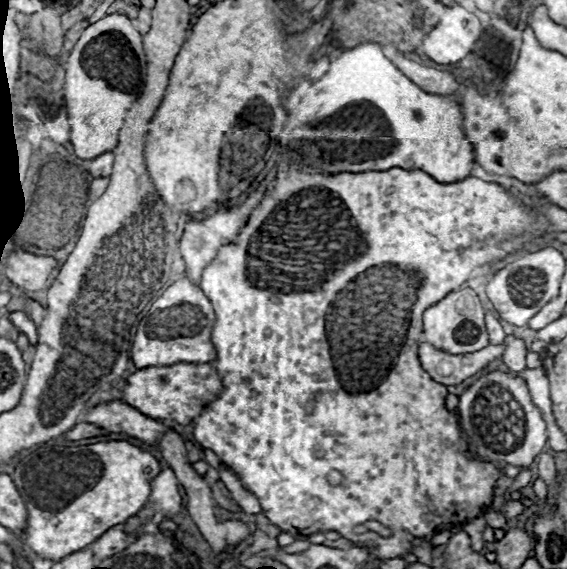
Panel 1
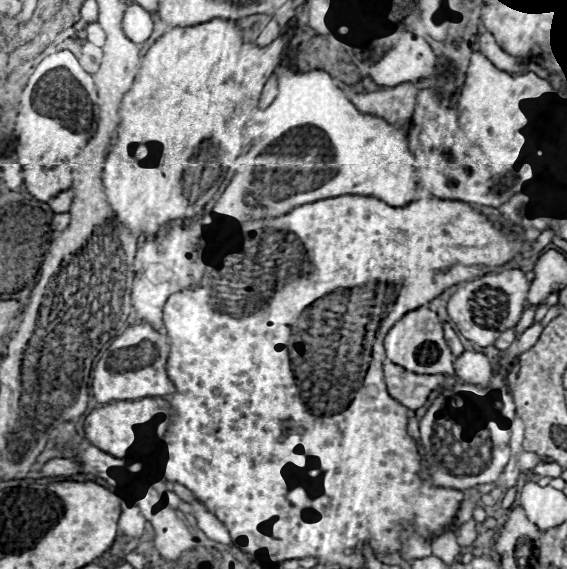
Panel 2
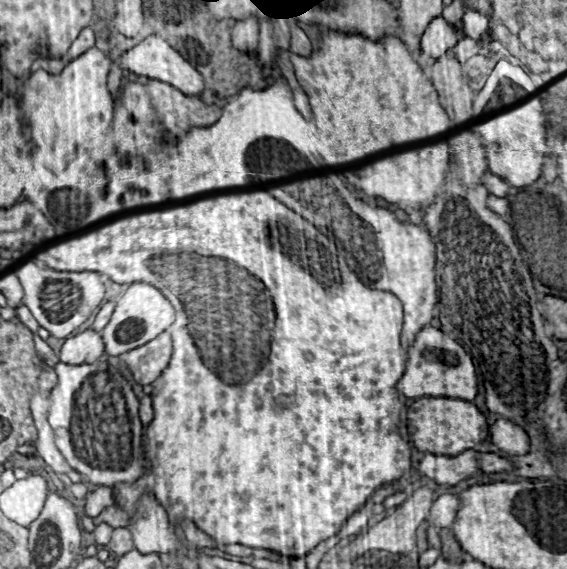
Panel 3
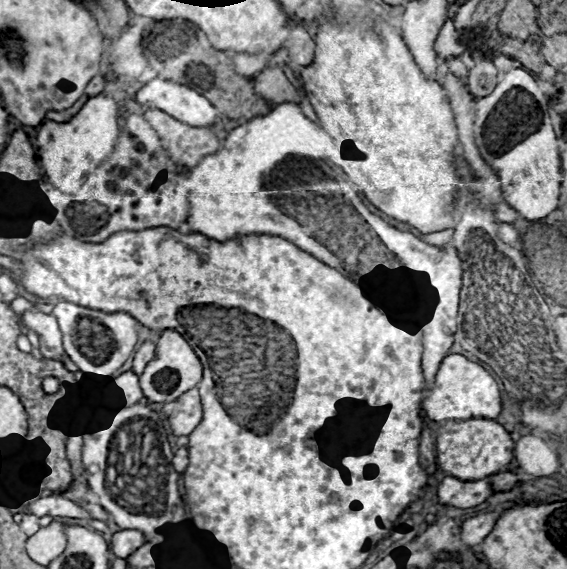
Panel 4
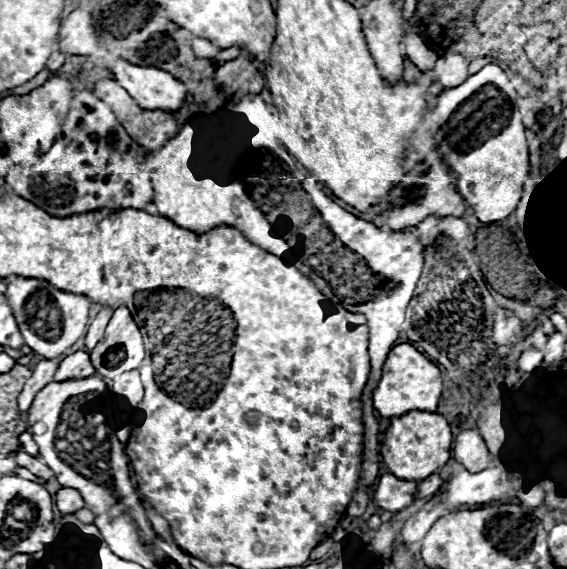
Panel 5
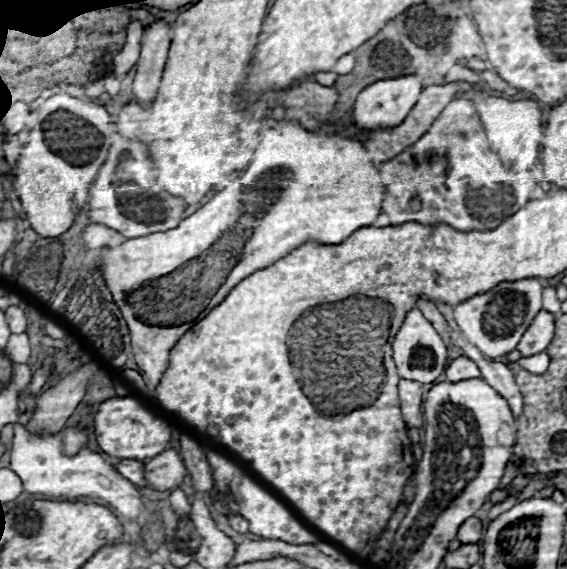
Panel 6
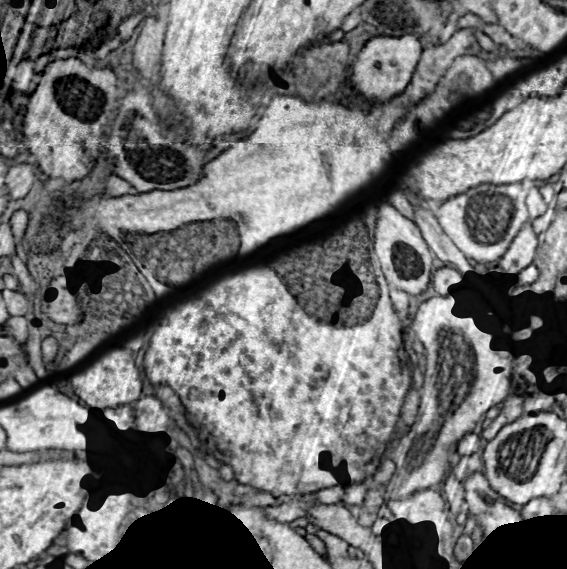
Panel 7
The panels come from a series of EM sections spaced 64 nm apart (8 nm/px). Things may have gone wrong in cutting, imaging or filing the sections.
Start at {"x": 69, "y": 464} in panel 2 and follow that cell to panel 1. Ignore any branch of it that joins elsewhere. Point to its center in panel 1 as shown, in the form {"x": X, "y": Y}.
{"x": 85, "y": 430}

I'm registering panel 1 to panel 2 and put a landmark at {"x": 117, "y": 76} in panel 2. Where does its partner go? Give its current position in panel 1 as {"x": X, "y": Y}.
{"x": 167, "y": 40}

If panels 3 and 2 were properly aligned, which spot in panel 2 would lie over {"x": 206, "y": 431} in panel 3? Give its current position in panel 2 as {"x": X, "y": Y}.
{"x": 352, "y": 452}

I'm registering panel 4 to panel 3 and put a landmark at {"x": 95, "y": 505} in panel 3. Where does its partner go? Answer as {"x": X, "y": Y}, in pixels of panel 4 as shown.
{"x": 122, "y": 545}

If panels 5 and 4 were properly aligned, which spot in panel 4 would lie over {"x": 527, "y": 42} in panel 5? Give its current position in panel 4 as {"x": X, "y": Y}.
{"x": 548, "y": 52}

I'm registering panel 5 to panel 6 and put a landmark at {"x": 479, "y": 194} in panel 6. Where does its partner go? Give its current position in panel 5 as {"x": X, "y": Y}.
{"x": 67, "y": 184}

